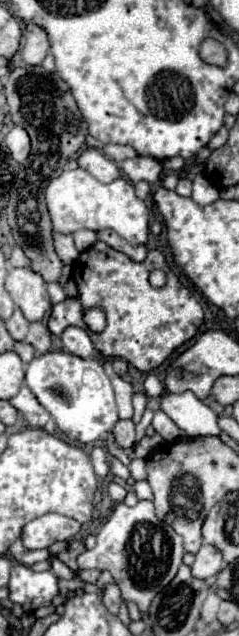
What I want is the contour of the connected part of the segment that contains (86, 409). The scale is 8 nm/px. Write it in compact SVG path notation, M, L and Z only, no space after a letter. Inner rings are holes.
M47 352L37 356L25 374L29 390L35 394L39 404L49 410L55 424L69 438L79 442L95 442L105 432L111 432L117 418L113 386L103 370L103 364L95 358L79 358L69 352Z

